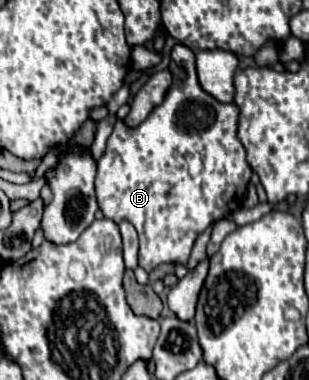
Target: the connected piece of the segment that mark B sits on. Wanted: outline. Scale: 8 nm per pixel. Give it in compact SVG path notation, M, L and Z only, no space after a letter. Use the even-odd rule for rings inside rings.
M182 44L174 46L168 68L172 72L174 84L168 90L164 102L156 106L152 114L136 128L126 126L124 120L116 120L108 138L106 154L100 158L96 172L98 208L114 222L128 220L134 224L140 236L140 266L146 272L152 272L160 264L186 264L198 234L242 206L242 198L252 176L252 170L246 162L246 150L236 138L238 108L234 104L216 102L200 88L194 68L194 52L190 48ZM192 152L198 152L204 164L198 176L190 176L188 172L186 156Z

